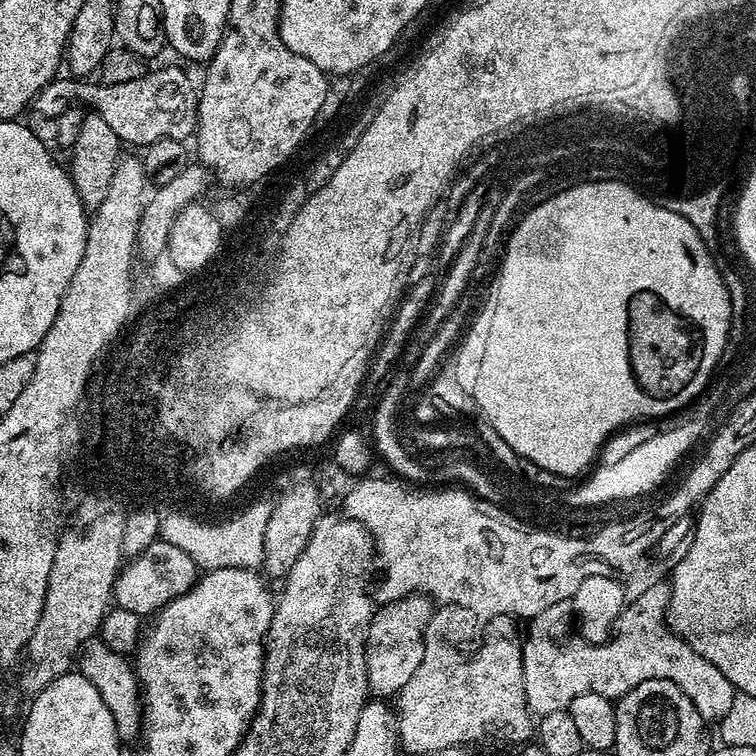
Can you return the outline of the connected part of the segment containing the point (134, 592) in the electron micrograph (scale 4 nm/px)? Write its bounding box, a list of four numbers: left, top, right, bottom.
[114,538,198,618]

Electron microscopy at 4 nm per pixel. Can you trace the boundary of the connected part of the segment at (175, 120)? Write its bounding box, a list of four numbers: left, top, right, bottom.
[32,68,198,148]

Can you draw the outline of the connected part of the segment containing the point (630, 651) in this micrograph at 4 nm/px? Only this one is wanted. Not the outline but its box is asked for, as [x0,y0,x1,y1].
[522,582,738,722]

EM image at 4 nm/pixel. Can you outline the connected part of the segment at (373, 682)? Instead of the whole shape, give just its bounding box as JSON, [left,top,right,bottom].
[364,594,433,697]

